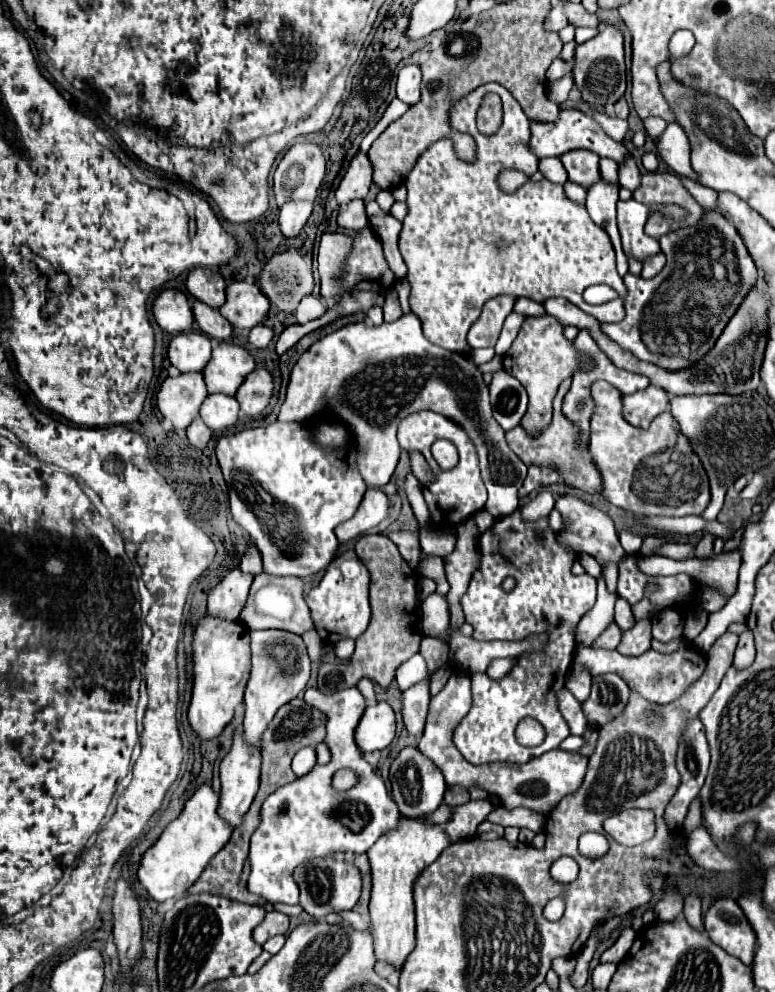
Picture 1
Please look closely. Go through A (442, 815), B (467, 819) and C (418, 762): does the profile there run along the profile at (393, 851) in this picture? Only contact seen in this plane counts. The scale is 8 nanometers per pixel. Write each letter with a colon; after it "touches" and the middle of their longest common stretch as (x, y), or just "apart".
A: touches (432, 823)
B: touches (447, 834)
C: touches (411, 816)

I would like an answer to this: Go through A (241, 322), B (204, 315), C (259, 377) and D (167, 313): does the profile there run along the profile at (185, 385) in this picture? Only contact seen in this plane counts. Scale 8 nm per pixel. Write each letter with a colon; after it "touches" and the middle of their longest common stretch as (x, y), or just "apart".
A: apart
B: apart
C: apart
D: apart

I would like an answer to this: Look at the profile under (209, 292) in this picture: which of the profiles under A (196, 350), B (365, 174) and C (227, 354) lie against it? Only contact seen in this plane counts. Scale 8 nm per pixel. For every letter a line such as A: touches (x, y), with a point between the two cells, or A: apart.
A: apart
B: apart
C: apart

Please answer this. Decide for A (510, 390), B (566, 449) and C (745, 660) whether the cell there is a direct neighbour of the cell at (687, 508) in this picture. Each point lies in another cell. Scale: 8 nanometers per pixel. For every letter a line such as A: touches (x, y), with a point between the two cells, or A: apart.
A: apart
B: touches (596, 466)
C: apart

